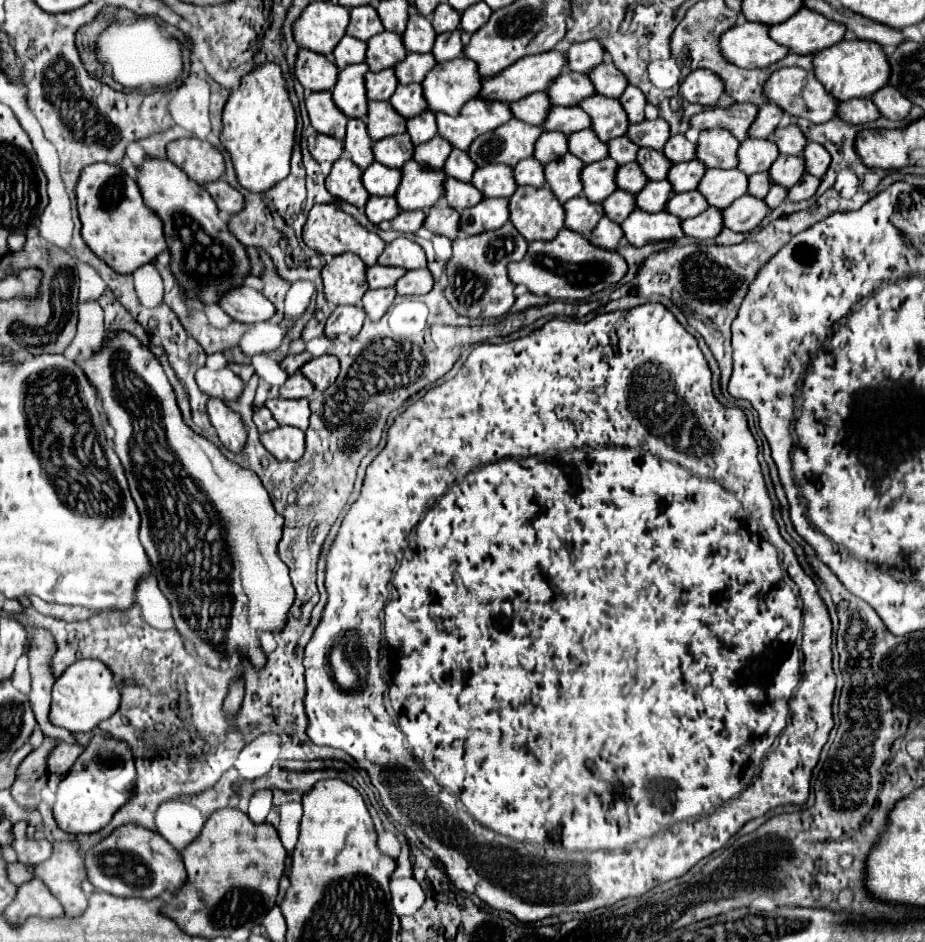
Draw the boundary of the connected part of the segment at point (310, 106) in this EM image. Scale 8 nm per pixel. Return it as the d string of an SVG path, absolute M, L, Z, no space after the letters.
M312 92L306 98L306 110L316 132L344 140L348 118L334 104L332 92Z

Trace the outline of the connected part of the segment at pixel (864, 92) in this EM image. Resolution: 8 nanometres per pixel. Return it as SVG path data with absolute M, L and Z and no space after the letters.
M842 40L814 54L814 74L830 94L844 102L850 98L872 96L874 92L884 88L890 80L890 64L880 44L866 40Z

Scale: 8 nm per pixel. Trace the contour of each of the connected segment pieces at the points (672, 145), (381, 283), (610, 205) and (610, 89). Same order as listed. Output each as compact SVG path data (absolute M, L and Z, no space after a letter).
M676 134L672 136L666 146L664 146L664 154L674 162L688 162L692 158L696 158L696 142L690 142L684 134Z
M372 266L368 268L368 286L374 288L386 288L386 286L394 286L402 276L406 274L404 268L390 268L390 266Z
M616 190L604 200L604 210L610 220L622 224L636 210L636 196L626 190Z
M604 62L604 64L596 66L592 70L592 74L588 74L588 76L594 82L596 92L602 94L602 96L620 98L622 92L624 92L624 88L628 86L626 76L612 62Z

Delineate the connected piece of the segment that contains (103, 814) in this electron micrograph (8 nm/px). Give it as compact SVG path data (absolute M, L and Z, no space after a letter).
M94 736L86 748L86 752L76 760L68 776L58 784L56 790L56 802L52 808L54 820L58 826L72 834L94 834L102 830L114 812L124 804L124 800L130 796L136 782L136 768L132 754L128 752L126 744L120 744L116 738L106 736Z

